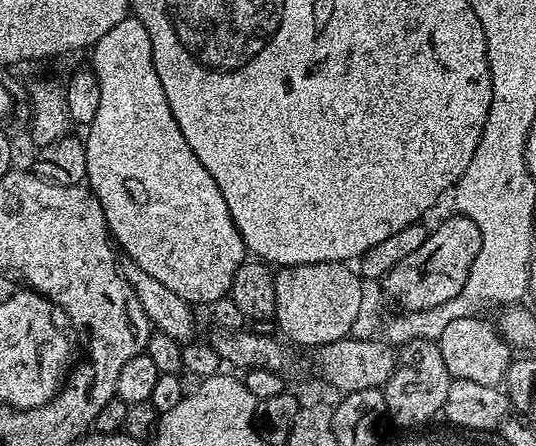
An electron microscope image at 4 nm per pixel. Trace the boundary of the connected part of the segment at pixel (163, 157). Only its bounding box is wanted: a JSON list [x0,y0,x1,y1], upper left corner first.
[85,17,248,303]

